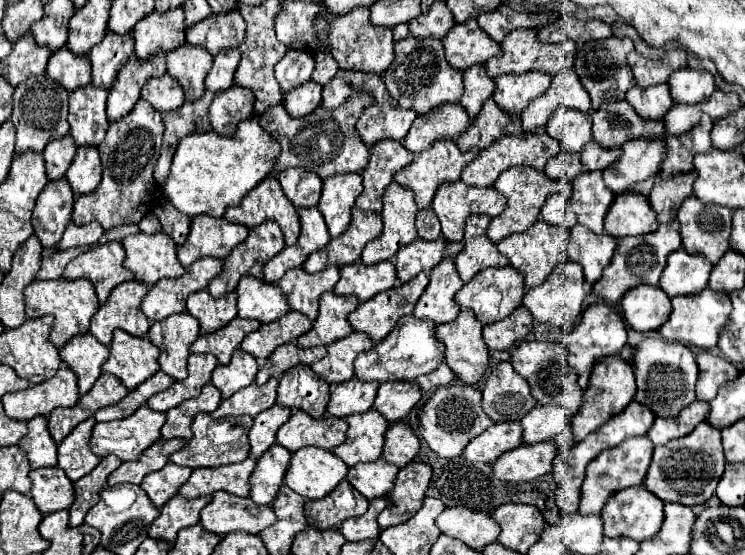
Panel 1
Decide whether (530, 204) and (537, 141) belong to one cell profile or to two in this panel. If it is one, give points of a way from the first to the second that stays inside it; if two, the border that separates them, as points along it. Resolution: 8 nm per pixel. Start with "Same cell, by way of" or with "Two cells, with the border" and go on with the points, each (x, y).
Two cells, with the border (493, 187), (498, 176), (514, 166), (531, 166), (536, 170), (544, 171)

